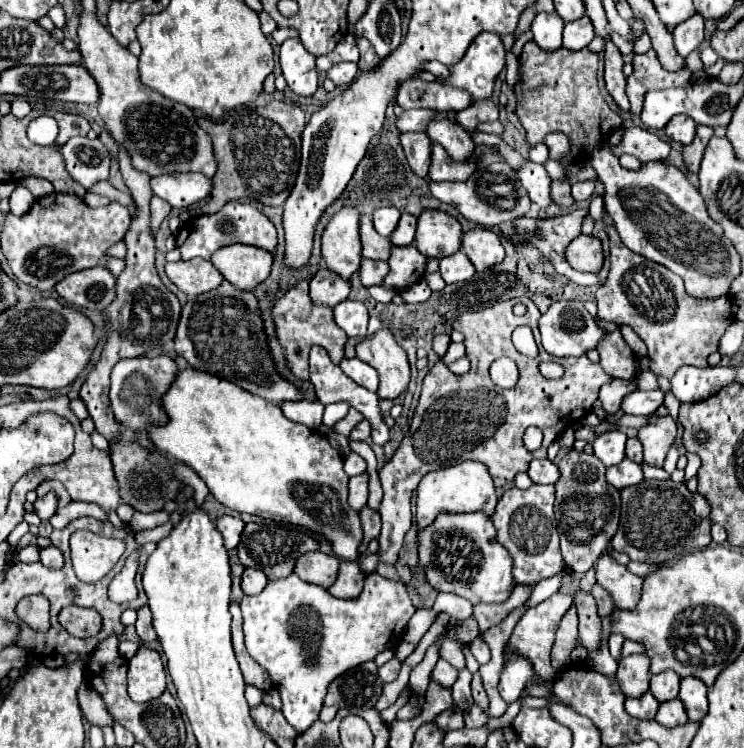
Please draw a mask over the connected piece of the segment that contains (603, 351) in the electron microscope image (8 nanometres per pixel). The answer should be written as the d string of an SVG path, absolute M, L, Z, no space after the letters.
M620 330L608 332L598 348L600 354L600 366L606 374L612 378L636 378L638 376L638 364L632 350L626 346Z

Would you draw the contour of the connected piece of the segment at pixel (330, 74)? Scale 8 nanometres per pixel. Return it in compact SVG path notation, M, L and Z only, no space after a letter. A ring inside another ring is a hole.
M340 62L340 64L334 64L326 72L326 78L330 78L336 86L348 86L354 80L356 72L358 72L358 64L354 64L354 62Z

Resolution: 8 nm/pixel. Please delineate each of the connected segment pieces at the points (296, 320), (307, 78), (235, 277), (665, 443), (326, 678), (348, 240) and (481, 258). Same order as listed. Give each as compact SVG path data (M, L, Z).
M300 282L294 288L290 288L282 298L278 298L272 306L272 318L276 320L276 338L280 340L280 346L286 356L286 364L294 378L298 380L309 379L309 352L314 344L322 344L331 348L331 360L339 365L344 355L344 344L348 340L346 332L336 326L332 320L332 310L324 306L314 306L308 296L308 282Z
M288 38L280 46L280 66L288 86L300 96L312 96L318 88L316 56L312 56L300 38Z
M232 244L220 248L212 256L212 264L222 276L240 290L254 290L262 280L268 278L272 268L272 254L262 248Z
M672 416L664 418L652 418L648 426L642 426L638 430L638 440L644 446L644 462L650 466L662 468L666 454L676 438L676 422Z
M376 572L368 574L368 584L364 584L362 594L352 600L334 598L326 588L302 582L296 574L292 574L284 580L268 582L268 586L256 596L244 596L240 608L244 616L246 648L250 656L270 674L274 688L282 696L282 714L298 732L304 732L318 720L330 682L346 670L374 660L378 652L394 648L394 644L400 642L400 638L394 636L396 626L406 626L416 612L406 586Z
M344 208L328 222L322 234L322 260L342 280L348 280L360 268L358 218L356 210Z
M472 228L462 236L462 252L470 258L478 272L492 268L504 260L504 246L490 228Z

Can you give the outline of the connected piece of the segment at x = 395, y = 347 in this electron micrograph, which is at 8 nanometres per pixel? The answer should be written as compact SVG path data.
M380 328L374 336L362 338L356 344L356 356L380 372L378 394L382 398L396 398L410 382L410 364L406 352L396 342L394 334Z

